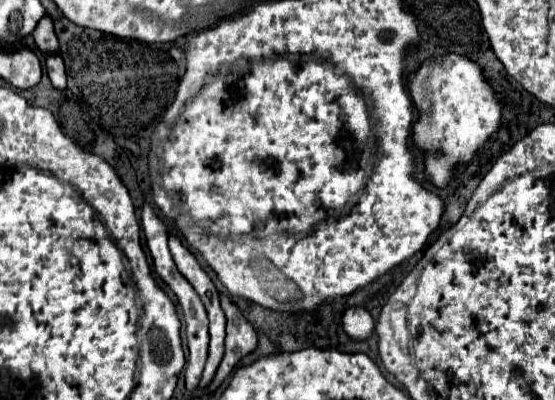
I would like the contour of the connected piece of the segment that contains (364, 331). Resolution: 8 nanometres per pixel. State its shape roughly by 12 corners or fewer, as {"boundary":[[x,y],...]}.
{"boundary":[[363,307],[343,313],[343,329],[353,339],[373,333],[373,317]]}

